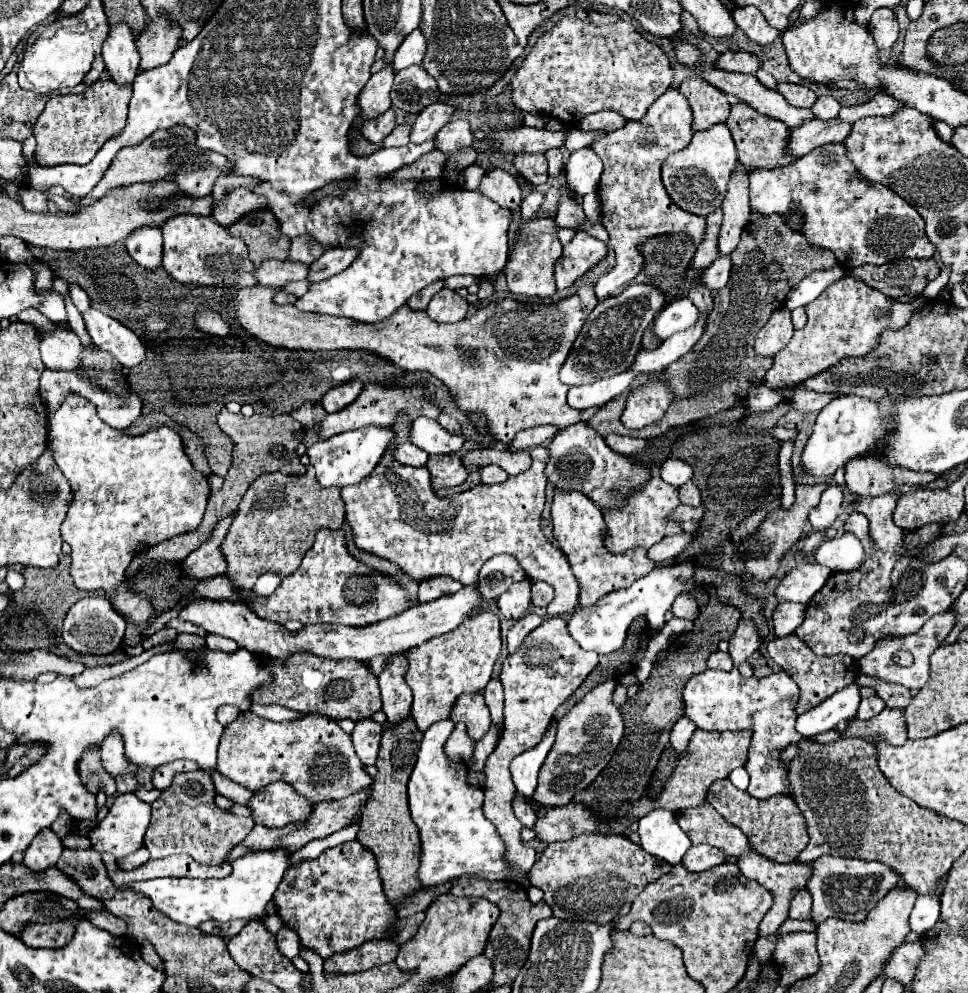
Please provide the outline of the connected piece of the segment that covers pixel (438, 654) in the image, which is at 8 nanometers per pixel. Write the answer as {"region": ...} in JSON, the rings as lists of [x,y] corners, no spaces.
{"region":[[[488,610],[468,616],[468,620],[464,620],[464,624],[460,624],[460,628],[448,636],[436,636],[436,640],[428,640],[428,644],[420,644],[420,648],[412,648],[412,652],[404,654],[410,660],[406,684],[414,692],[412,718],[424,732],[434,722],[450,718],[450,712],[460,694],[480,692],[492,678],[492,668],[500,654],[498,616]]]}

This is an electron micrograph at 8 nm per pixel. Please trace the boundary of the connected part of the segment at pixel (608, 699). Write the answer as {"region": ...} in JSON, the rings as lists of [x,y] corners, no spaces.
{"region":[[[606,680],[598,684],[562,720],[558,720],[558,736],[540,768],[538,786],[532,794],[534,802],[548,808],[564,806],[574,798],[576,792],[584,790],[608,766],[624,734],[622,714],[612,704],[614,688],[616,680]]]}

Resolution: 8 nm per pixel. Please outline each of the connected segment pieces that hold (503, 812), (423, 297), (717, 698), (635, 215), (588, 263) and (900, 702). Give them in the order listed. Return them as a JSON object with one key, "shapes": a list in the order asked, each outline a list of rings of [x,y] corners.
{"shapes":[[[[548,618],[544,620],[536,630],[532,630],[524,642],[518,646],[514,654],[508,654],[502,660],[500,670],[500,682],[504,686],[504,734],[494,748],[494,752],[486,760],[486,784],[484,784],[484,816],[494,824],[496,832],[500,834],[506,850],[506,862],[510,868],[520,872],[530,872],[536,852],[532,846],[524,844],[520,838],[522,824],[516,820],[512,812],[512,796],[516,794],[512,776],[510,776],[510,762],[524,750],[534,748],[548,724],[552,722],[552,716],[556,708],[576,692],[576,688],[584,682],[584,678],[592,672],[592,668],[598,664],[598,654],[582,650],[572,636],[568,636],[566,622],[562,618]]],[[[438,280],[436,284],[430,284],[428,288],[424,288],[424,290],[416,292],[416,296],[410,296],[410,298],[408,298],[408,306],[410,306],[412,310],[426,310],[428,302],[432,300],[432,296],[434,296],[434,294],[438,294],[442,288],[444,288],[442,280]]],[[[738,668],[730,672],[724,670],[704,670],[688,680],[682,692],[684,698],[684,714],[696,722],[700,730],[708,732],[724,732],[724,730],[752,730],[752,748],[746,762],[746,770],[750,776],[748,794],[754,798],[770,798],[776,794],[788,794],[788,778],[786,766],[780,766],[780,752],[800,740],[802,736],[796,732],[796,700],[798,700],[798,686],[796,682],[784,672],[772,672],[764,678],[742,678]]],[[[668,88],[658,100],[654,100],[640,122],[628,122],[624,128],[602,134],[594,140],[594,150],[598,150],[598,156],[604,158],[604,172],[598,186],[604,214],[602,224],[608,230],[608,242],[612,242],[616,252],[616,266],[596,282],[596,294],[600,300],[608,298],[638,276],[644,266],[640,242],[658,235],[679,233],[691,234],[694,246],[704,240],[706,220],[680,212],[680,208],[668,200],[660,180],[664,160],[670,154],[684,150],[690,144],[692,134],[692,110],[688,100],[676,88]]],[[[576,232],[576,236],[564,246],[562,256],[554,264],[554,278],[558,290],[568,288],[578,276],[588,272],[604,256],[606,244],[602,240],[596,240],[588,232]]],[[[860,674],[856,684],[862,686],[874,686],[876,694],[886,702],[886,706],[894,706],[894,708],[906,708],[910,704],[910,690],[900,686],[900,684],[892,684],[892,682],[884,682],[878,680],[874,676],[868,674]]]]}

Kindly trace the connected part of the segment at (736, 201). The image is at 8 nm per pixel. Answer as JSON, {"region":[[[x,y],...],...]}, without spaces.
{"region":[[[738,164],[730,186],[728,186],[728,196],[724,198],[724,220],[722,228],[718,234],[718,252],[720,256],[728,256],[748,224],[748,214],[750,214],[750,202],[748,202],[748,178],[744,176],[744,166]]]}

